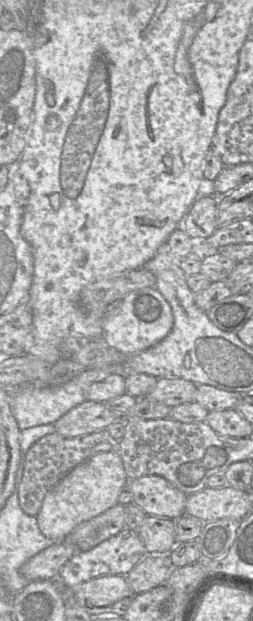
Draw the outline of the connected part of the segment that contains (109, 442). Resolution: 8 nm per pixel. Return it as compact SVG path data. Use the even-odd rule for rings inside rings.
M107 430L73 438L65 438L54 432L40 438L25 456L23 475L18 487L18 499L22 511L29 516L36 517L46 494L72 469L98 453L115 452L119 454L119 446L120 441L112 438Z

